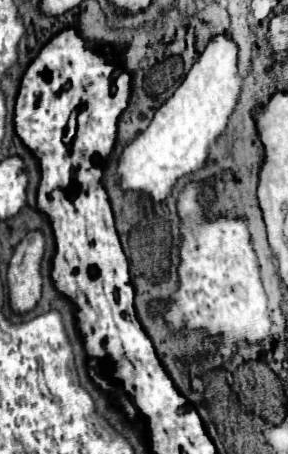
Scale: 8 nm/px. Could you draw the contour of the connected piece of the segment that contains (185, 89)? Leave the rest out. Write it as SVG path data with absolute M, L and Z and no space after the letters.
M216 35L202 57L194 63L182 85L176 89L176 93L156 111L152 123L144 133L140 133L124 151L118 163L118 175L122 189L138 189L152 197L152 201L164 201L174 183L184 177L196 173L208 159L208 145L214 143L214 139L224 133L228 125L228 117L236 107L240 93L240 77L238 77L238 47L236 43L226 35Z

